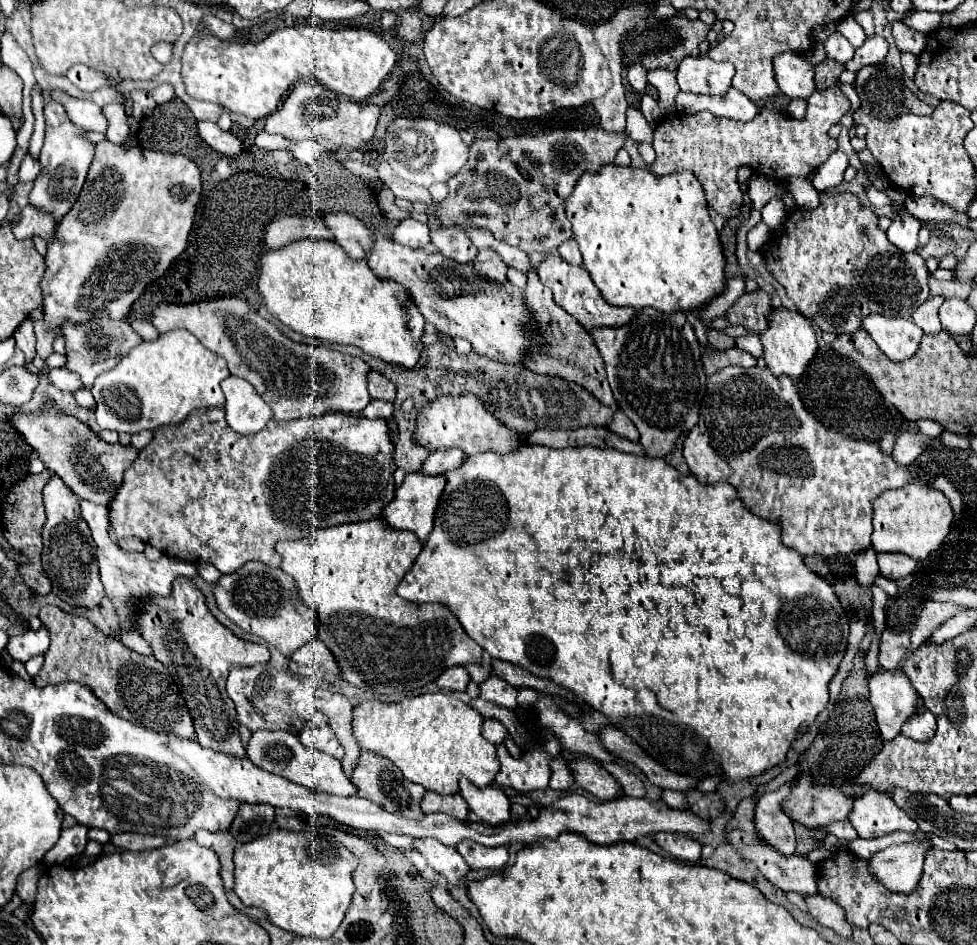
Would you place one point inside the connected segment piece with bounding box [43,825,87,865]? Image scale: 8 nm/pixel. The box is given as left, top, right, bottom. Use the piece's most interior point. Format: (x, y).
(72, 841)

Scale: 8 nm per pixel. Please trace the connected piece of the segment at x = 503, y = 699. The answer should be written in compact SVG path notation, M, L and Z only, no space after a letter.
M489 675L489 679L485 679L483 683L479 683L479 697L481 699L491 701L495 705L509 707L511 711L517 709L515 695L517 695L517 689L511 687L507 681L499 679L497 675Z

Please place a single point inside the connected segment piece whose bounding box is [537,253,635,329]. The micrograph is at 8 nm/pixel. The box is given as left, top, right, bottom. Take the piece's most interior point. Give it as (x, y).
(572, 287)

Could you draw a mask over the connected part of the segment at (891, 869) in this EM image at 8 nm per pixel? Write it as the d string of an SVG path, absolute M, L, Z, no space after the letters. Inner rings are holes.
M913 841L903 845L891 845L871 857L871 873L879 881L897 893L911 893L917 889L923 875L923 861L931 851L931 841Z

